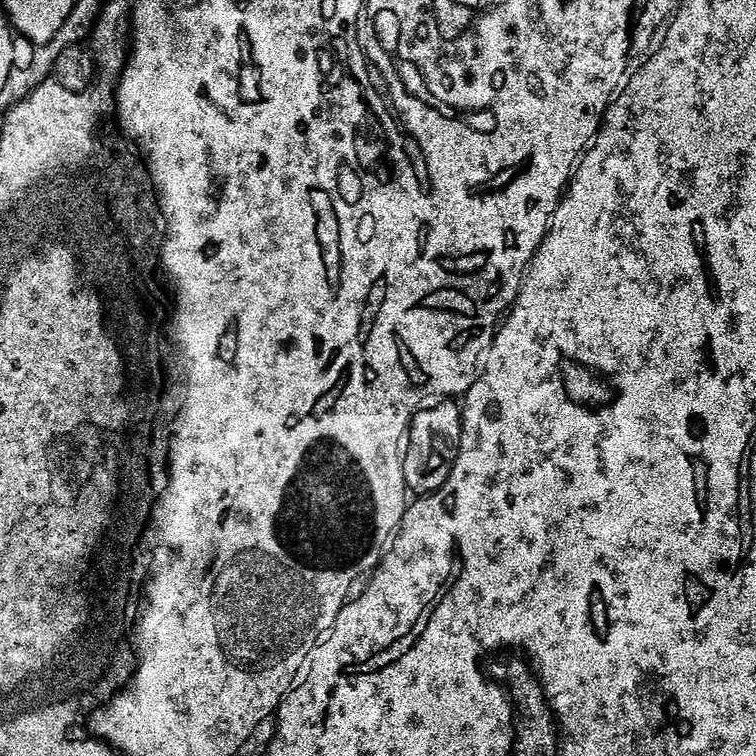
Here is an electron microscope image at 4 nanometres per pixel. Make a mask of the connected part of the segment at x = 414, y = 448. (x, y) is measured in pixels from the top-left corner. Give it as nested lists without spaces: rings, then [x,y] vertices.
[[[436,402],[431,406],[421,407],[412,417],[404,459],[404,481],[413,497],[429,496],[432,492],[437,492],[446,478],[450,478],[450,470],[454,470],[456,456],[460,453],[463,425],[462,408],[456,402]]]

